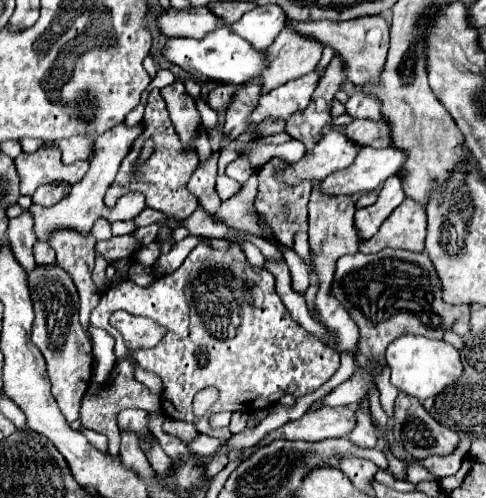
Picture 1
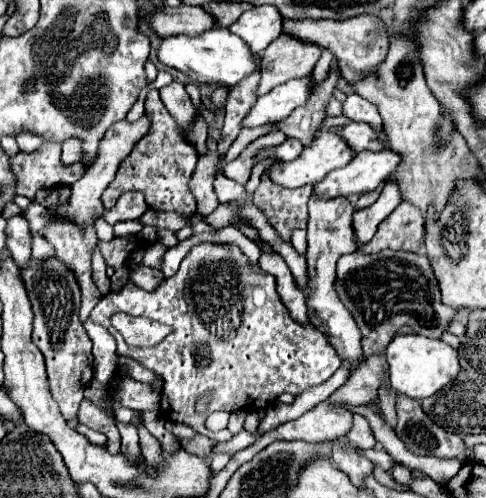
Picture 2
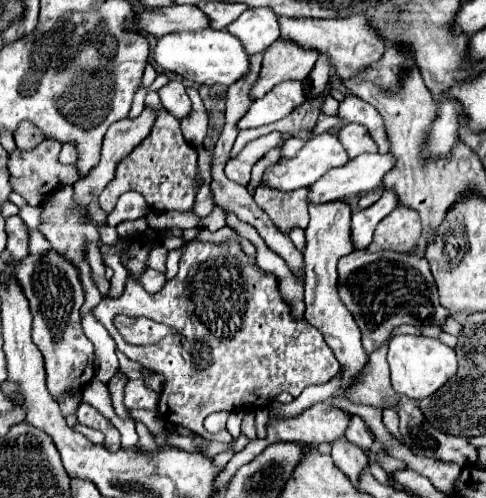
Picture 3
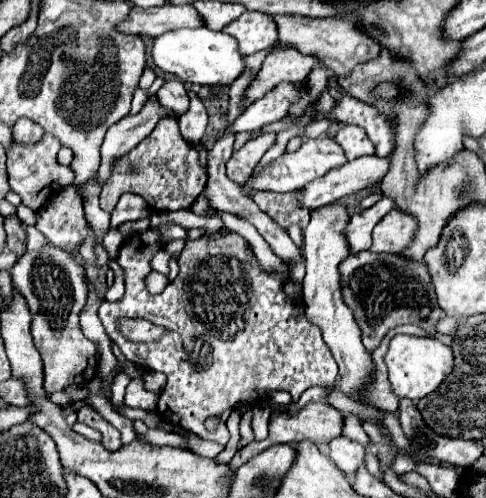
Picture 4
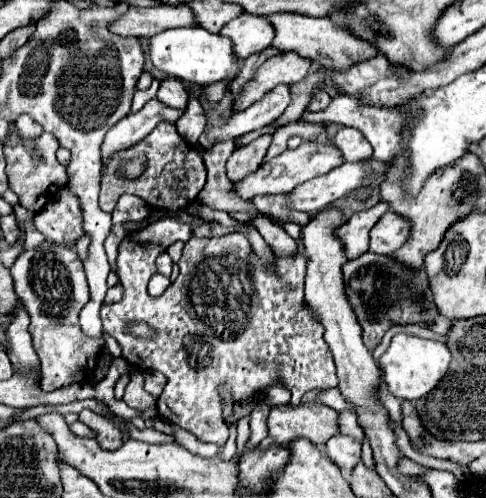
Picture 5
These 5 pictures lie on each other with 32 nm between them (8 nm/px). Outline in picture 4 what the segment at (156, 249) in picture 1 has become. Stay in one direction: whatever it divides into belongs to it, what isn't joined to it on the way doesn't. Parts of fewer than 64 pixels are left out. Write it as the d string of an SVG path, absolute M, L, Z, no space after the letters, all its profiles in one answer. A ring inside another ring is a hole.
M162 248L162 250L158 250L158 254L156 254L156 256L154 256L154 260L152 260L152 268L154 268L156 272L160 272L160 274L168 276L168 272L170 272L168 262L170 262L170 254Z

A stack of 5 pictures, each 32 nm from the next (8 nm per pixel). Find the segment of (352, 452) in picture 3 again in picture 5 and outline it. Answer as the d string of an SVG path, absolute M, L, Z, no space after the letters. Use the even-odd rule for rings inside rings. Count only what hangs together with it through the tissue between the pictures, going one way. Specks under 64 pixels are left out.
M336 434L326 442L326 456L340 468L342 476L350 480L352 468L360 462L360 444L344 434Z

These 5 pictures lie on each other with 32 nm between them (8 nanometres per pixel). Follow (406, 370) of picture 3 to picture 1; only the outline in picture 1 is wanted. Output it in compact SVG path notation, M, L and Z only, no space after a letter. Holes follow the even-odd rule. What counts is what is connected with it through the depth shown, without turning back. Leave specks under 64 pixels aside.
M404 334L396 338L386 348L386 362L392 372L390 382L400 392L406 392L408 396L414 396L418 400L426 400L426 398L440 394L446 386L454 384L462 376L462 364L460 364L458 350L446 344L444 340L430 340L424 336Z

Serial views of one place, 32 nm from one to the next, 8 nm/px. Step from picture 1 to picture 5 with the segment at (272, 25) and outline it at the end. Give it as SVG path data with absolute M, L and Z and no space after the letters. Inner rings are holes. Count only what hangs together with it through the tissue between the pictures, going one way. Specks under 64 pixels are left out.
M242 12L236 20L230 20L220 30L220 34L232 40L232 46L236 48L236 56L240 56L240 60L246 60L248 56L268 48L274 38L274 30L264 16L246 12Z

